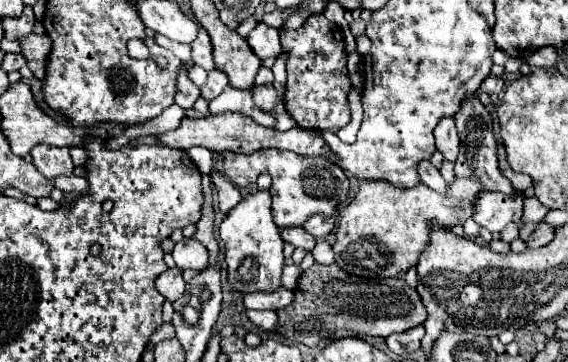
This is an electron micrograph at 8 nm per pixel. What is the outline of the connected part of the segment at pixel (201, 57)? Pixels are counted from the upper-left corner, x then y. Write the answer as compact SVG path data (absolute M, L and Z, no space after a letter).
M205 29L199 31L197 39L191 43L191 49L193 49L193 61L195 61L199 67L203 67L205 71L211 71L211 69L215 67L213 55L211 55L213 45L211 45L211 39L209 39L209 35L207 35Z

